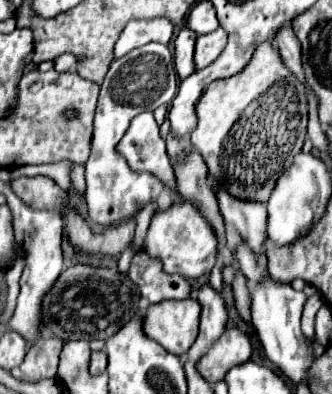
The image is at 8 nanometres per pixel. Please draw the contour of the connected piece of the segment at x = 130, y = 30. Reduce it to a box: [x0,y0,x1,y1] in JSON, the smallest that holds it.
[114,18,174,58]

